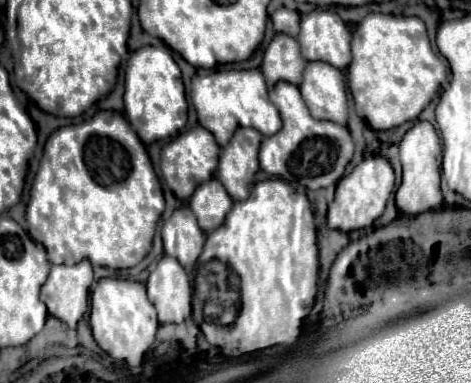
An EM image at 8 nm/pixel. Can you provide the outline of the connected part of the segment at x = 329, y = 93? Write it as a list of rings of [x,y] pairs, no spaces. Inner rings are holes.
[[[322,61],[308,63],[300,93],[314,119],[346,125],[346,87],[340,69]]]

